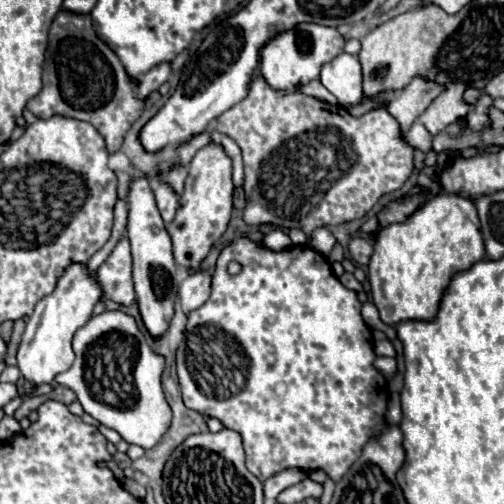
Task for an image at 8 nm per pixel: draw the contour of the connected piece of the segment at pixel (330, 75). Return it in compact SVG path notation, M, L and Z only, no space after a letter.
M338 54L332 62L324 64L320 82L338 98L340 106L350 108L364 100L376 100L376 102L388 102L388 92L378 92L376 96L368 98L362 90L362 68L356 56L352 54Z

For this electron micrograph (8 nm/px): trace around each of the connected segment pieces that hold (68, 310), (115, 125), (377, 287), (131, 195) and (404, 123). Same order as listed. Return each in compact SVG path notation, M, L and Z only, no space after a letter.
M74 262L64 270L56 282L54 292L36 304L34 314L26 322L26 330L18 348L18 368L26 380L32 380L34 384L50 384L56 374L72 366L72 336L78 326L84 326L88 322L102 294L104 292L98 284L96 274L88 272L88 264Z
M60 10L50 26L48 52L44 62L44 88L28 100L28 110L38 118L62 114L68 118L90 122L106 142L108 152L122 146L124 134L142 114L144 102L136 100L136 84L132 84L118 56L98 38L88 14Z
M438 194L422 202L402 224L388 224L376 236L368 264L368 280L380 320L388 326L396 326L400 320L432 320L448 276L456 268L468 268L468 264L482 258L486 258L484 240L476 206L470 198Z
M140 176L130 182L128 192L128 240L132 246L132 264L134 264L134 288L140 304L142 320L152 336L162 336L172 320L174 302L178 294L176 282L176 262L172 258L172 242L164 228L164 220L154 202L150 188L150 178Z
M416 76L406 88L402 88L388 102L386 108L398 120L402 132L408 132L412 122L418 118L418 114L422 114L440 92L444 92L442 84Z

